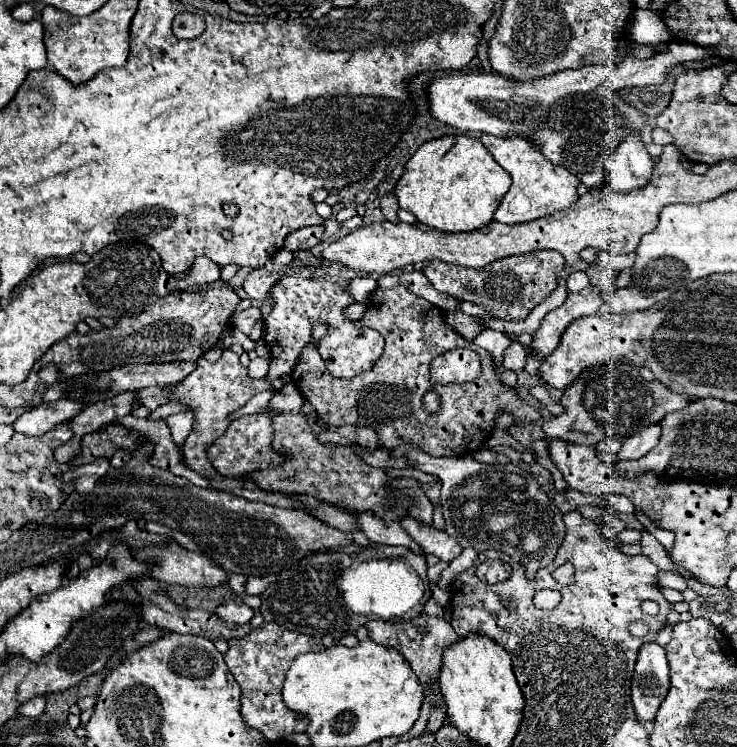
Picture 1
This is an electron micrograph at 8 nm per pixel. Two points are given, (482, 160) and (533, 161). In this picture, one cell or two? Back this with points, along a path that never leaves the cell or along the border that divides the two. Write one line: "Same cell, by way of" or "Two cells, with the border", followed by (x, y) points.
Two cells, with the border (478, 136), (484, 147), (492, 154), (492, 157), (496, 159), (511, 177), (510, 189), (508, 189), (497, 211), (494, 213), (494, 219)

